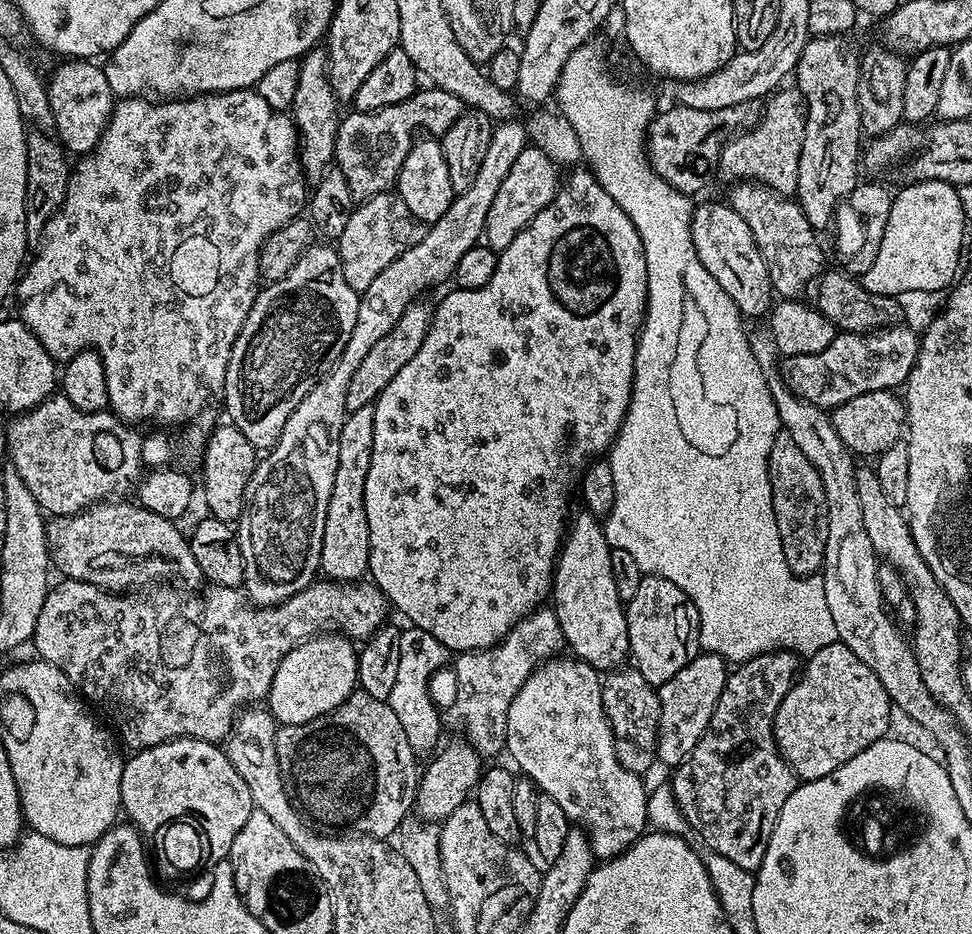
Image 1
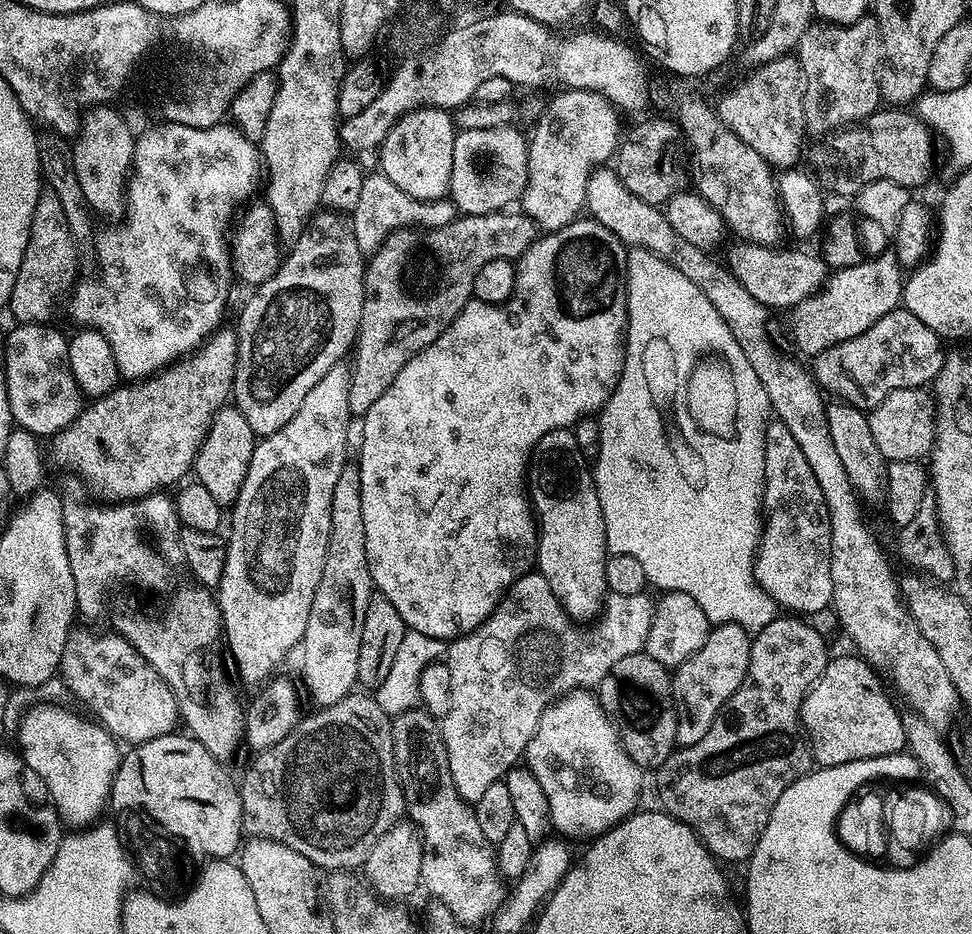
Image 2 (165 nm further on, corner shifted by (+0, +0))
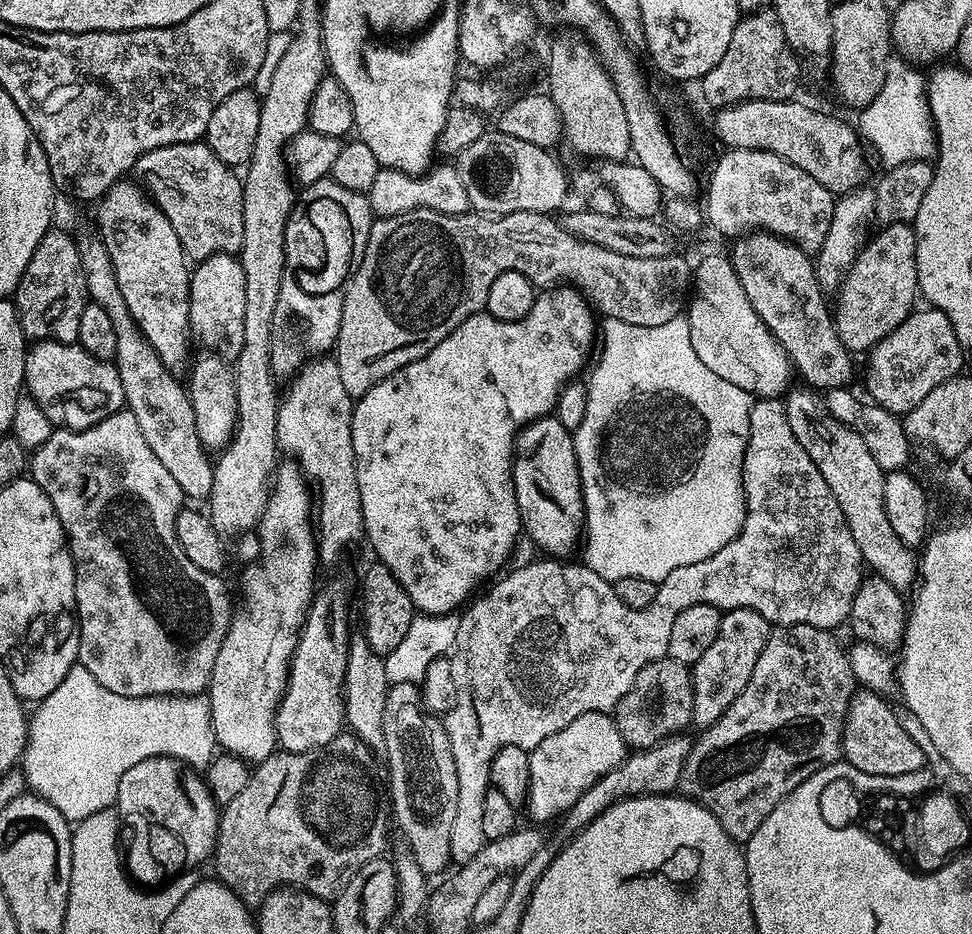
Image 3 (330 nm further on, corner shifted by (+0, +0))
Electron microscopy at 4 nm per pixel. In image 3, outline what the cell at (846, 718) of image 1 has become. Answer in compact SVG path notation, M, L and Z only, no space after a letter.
M860 690L848 704L848 717L844 720L843 759L853 770L875 776L897 776L914 774L914 770L925 767L924 751L906 730L902 730L899 715L884 701L879 692Z

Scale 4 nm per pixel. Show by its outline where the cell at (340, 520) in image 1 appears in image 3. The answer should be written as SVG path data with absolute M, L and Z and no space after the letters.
M332 588L325 596L317 595L308 610L308 615L304 618L296 655L292 657L292 667L288 673L288 687L285 688L284 697L281 698L276 711L276 742L283 751L311 753L313 750L323 750L332 743L335 736L341 735L346 724L344 679L349 639L347 594L340 588Z

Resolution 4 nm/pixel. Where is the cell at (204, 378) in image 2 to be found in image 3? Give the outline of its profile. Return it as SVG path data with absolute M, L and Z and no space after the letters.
M219 252L199 261L191 269L188 281L191 335L205 344L215 355L235 358L244 345L242 325L246 323L246 274L235 255Z

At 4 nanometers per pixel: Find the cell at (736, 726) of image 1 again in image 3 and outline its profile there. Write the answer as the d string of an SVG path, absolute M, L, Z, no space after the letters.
M805 624L777 627L769 635L766 646L762 646L762 650L758 654L758 662L754 662L754 674L750 674L750 682L746 682L746 690L742 690L742 694L738 694L738 698L734 698L734 702L730 702L730 710L726 710L726 714L722 714L722 718L718 718L718 722L714 722L699 733L700 738L698 736L692 745L686 766L682 768L680 775L679 791L688 799L694 800L706 810L710 810L710 814L714 814L714 818L718 818L718 822L722 822L722 830L726 830L726 834L730 834L732 840L748 841L754 834L754 830L758 830L758 826L762 826L762 822L766 822L770 810L774 810L774 806L778 806L778 802L782 802L796 787L802 782L806 782L806 778L810 778L818 770L830 767L831 764L841 763L844 751L844 720L848 717L848 704L852 700L857 682L855 676L852 675L847 651L843 647L840 649L839 642L832 636L835 635L827 628L815 628Z

